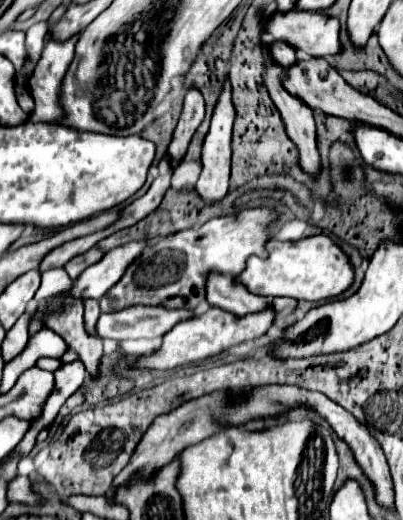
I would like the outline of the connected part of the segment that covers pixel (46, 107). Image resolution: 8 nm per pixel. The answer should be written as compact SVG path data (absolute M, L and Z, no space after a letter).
M70 37L68 41L50 41L44 47L36 69L28 79L28 89L36 103L32 115L28 117L30 121L52 123L64 117L64 107L60 105L60 85L68 65L72 63L76 41L78 37Z

